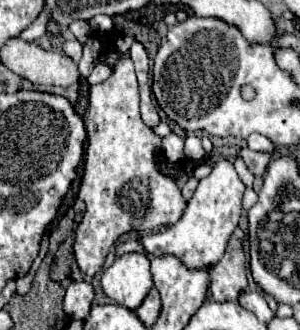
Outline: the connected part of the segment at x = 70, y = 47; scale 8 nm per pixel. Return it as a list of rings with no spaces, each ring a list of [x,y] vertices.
[[[67,39],[67,41],[63,43],[63,51],[65,51],[71,59],[81,59],[83,45],[81,45],[77,39]]]

